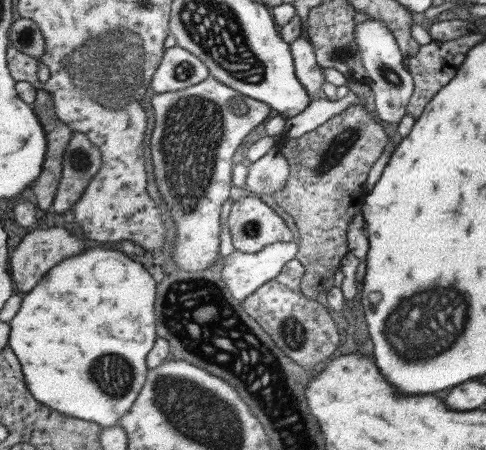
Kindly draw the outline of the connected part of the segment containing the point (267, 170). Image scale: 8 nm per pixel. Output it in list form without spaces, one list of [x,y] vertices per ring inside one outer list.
[[[274,146],[258,161],[248,164],[245,188],[252,195],[273,196],[284,189],[291,176],[291,165],[279,146]]]

